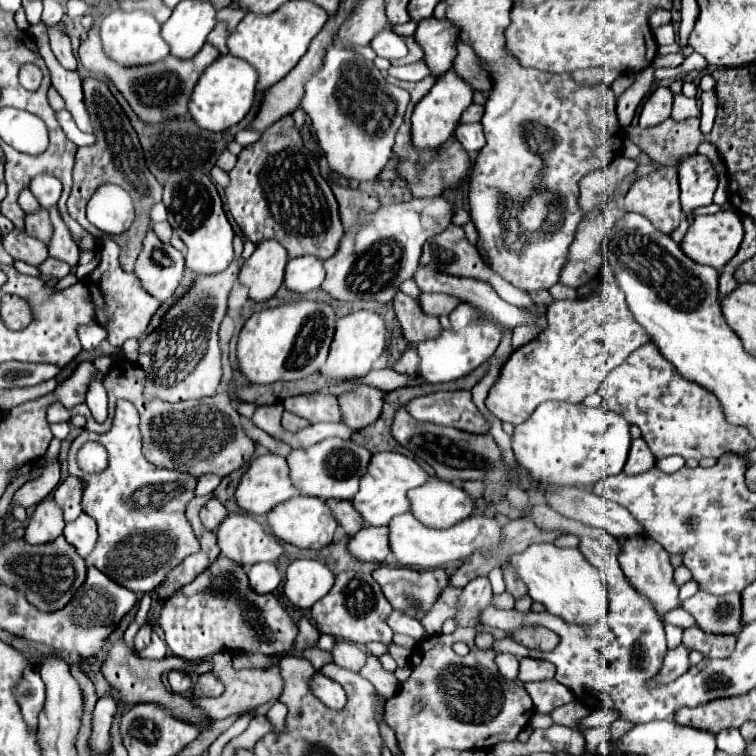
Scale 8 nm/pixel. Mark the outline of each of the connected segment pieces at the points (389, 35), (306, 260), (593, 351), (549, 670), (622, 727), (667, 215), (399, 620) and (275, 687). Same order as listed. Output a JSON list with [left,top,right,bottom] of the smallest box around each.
[[371,28,407,60],[285,256,325,294],[485,274,651,426],[519,658,555,682],[607,720,633,738],[623,168,679,234],[389,612,427,640],[193,652,283,720]]

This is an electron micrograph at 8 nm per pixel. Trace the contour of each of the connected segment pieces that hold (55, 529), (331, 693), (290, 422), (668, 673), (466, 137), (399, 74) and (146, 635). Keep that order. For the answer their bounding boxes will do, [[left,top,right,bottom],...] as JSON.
[[25,498,65,544],[311,672,347,710],[283,412,309,432],[657,644,689,684],[455,124,485,150],[389,60,431,80],[135,624,153,650]]

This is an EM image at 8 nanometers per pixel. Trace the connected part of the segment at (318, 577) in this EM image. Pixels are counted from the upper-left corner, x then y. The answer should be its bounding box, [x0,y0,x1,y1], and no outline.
[283,560,333,610]

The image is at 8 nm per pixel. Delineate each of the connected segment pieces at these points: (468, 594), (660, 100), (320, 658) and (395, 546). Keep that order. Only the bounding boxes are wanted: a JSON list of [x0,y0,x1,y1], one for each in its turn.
[[455,576,493,626],[639,86,673,128],[295,648,331,670],[387,512,501,570]]

